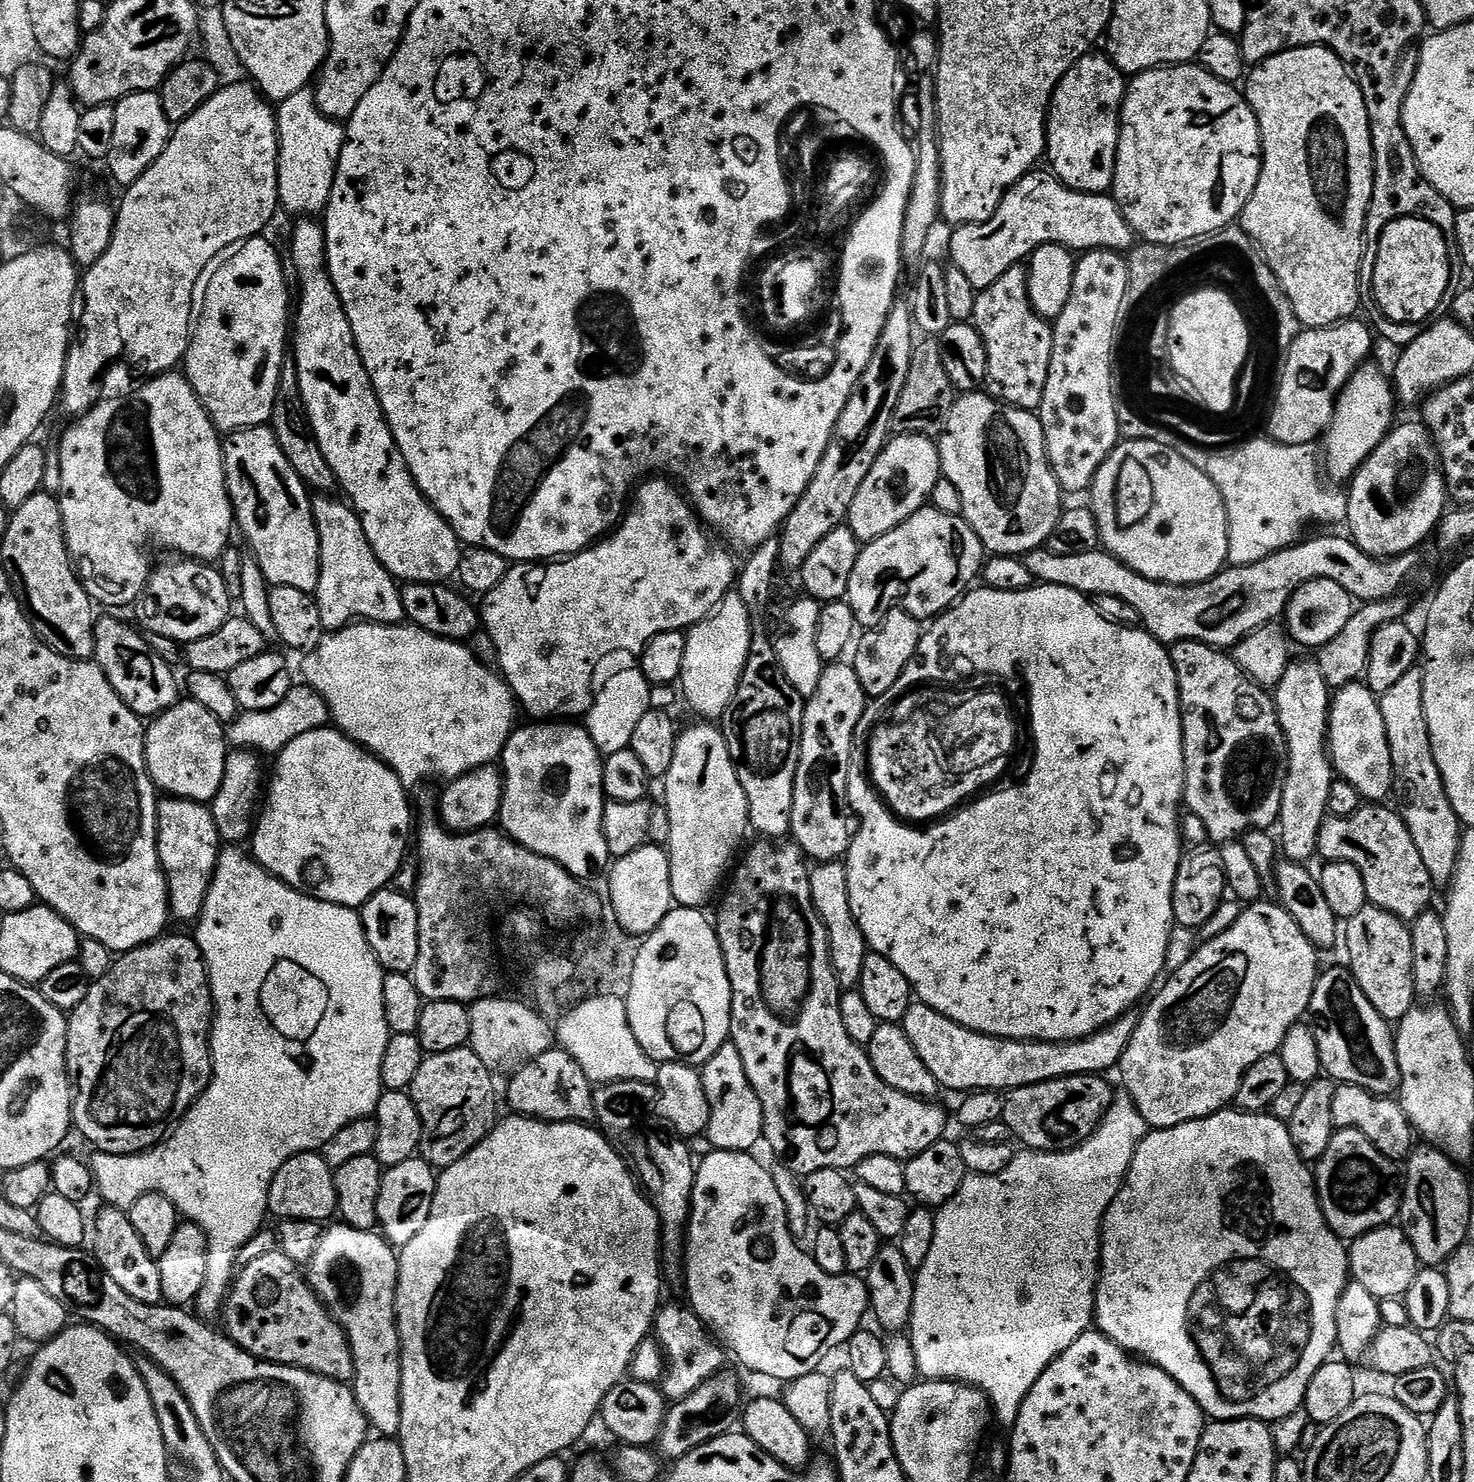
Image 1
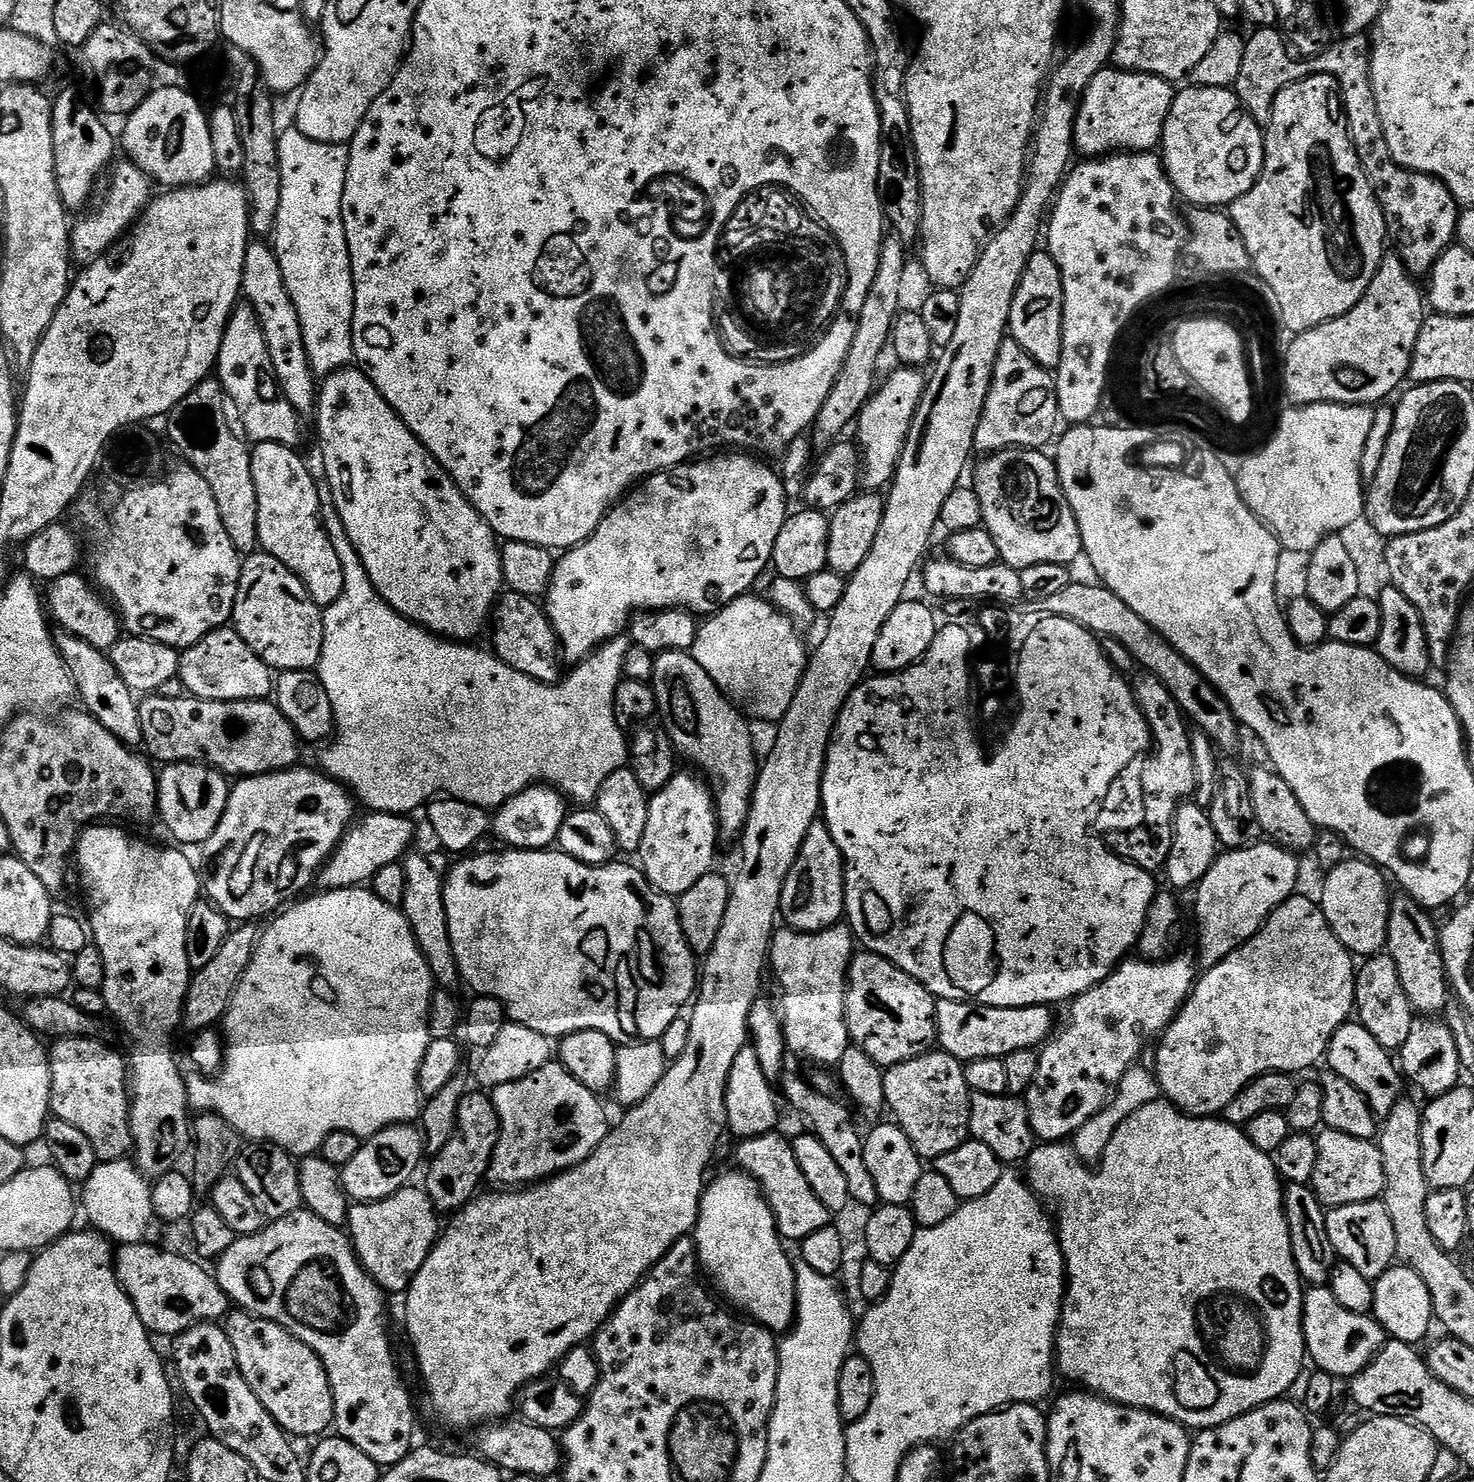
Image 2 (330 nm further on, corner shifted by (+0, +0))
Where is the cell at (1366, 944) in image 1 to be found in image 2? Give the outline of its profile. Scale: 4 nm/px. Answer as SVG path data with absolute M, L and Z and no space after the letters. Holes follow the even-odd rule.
M1377 954L1367 957L1359 965L1354 1012L1358 1017L1358 1023L1370 1030L1370 1034L1374 1034L1375 1040L1378 1041L1378 1046L1382 1046L1388 1052L1395 1053L1406 1042L1414 1013L1410 1006L1410 998L1406 998L1406 990L1402 990L1402 981L1398 979L1398 966L1394 966L1394 958L1387 954Z

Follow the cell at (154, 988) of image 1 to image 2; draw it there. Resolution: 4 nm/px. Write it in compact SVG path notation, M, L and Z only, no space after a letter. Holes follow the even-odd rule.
M60 1038L55 1041L56 1044L50 1048L50 1059L48 1065L52 1071L52 1107L51 1115L62 1122L70 1122L70 1126L78 1126L78 1130L82 1130L82 1134L86 1134L86 1138L90 1138L90 1142L94 1146L94 1154L99 1163L114 1162L115 1160L125 1159L133 1151L132 1146L132 1121L130 1119L130 1068L124 1060L112 1048L107 1048L104 1044L99 1044L96 1038Z

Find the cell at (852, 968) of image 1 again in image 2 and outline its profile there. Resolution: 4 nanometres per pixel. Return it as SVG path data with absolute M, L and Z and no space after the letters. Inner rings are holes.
M841 922L821 932L796 932L787 926L777 927L772 934L770 945L770 972L776 975L780 987L778 1011L784 1026L784 1043L794 1057L805 1056L816 1064L838 1066L842 1054L850 1047L848 1027L846 1026L846 994L848 993L848 968L854 955L854 937L851 927Z

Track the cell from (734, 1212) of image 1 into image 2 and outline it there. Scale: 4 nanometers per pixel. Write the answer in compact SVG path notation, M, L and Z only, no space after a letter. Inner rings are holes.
M735 1171L718 1177L713 1184L711 1181L700 1198L700 1217L694 1229L698 1264L708 1271L709 1278L733 1309L749 1312L755 1323L773 1334L784 1334L796 1317L792 1259L783 1249L776 1219L760 1185L747 1172Z

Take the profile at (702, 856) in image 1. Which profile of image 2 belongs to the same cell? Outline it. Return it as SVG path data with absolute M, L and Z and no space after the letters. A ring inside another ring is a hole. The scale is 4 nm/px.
M688 652L659 653L650 683L656 695L659 723L672 740L673 748L693 764L691 767L701 777L710 781L719 831L723 835L725 832L733 838L739 837L748 820L758 771L758 756L756 760L756 752L752 749L752 732L740 717L736 709L739 707L720 691Z

